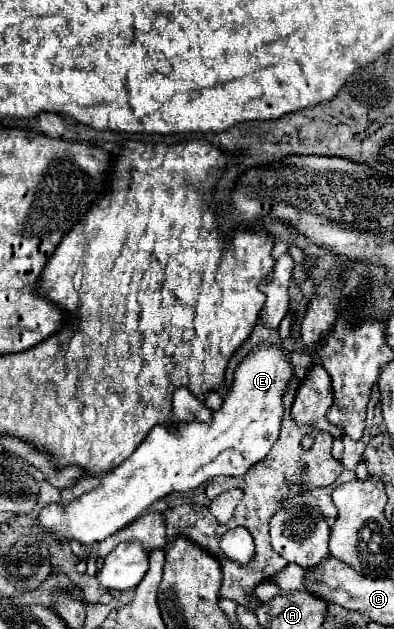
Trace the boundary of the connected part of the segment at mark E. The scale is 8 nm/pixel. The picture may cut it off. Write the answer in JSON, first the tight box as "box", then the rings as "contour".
{"box":[37,344,291,542],"contour":[[[271,344],[257,346],[235,370],[233,388],[223,398],[221,410],[213,414],[211,424],[179,422],[177,432],[155,426],[121,466],[101,478],[95,490],[81,494],[69,504],[47,504],[37,516],[37,526],[59,542],[103,542],[171,492],[189,492],[221,474],[243,476],[253,464],[265,458],[279,436],[283,418],[281,398],[289,378],[291,364],[287,352]]]}

